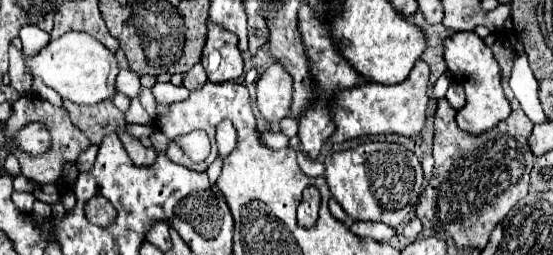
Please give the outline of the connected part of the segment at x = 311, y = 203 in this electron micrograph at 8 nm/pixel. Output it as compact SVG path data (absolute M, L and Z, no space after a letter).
M304 190L304 198L298 206L298 224L310 228L318 220L318 208L320 208L318 190Z

